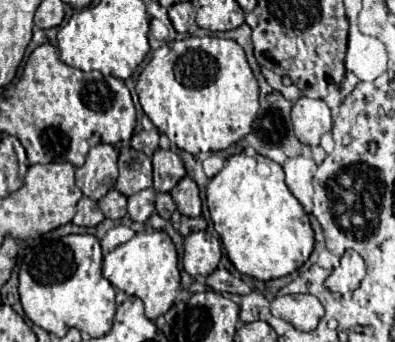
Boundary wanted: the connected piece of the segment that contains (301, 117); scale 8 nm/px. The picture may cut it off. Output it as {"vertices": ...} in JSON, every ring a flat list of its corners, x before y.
{"vertices":[[301,96,291,108,295,136,307,146,319,146,319,138,331,130,331,112,323,100]]}

